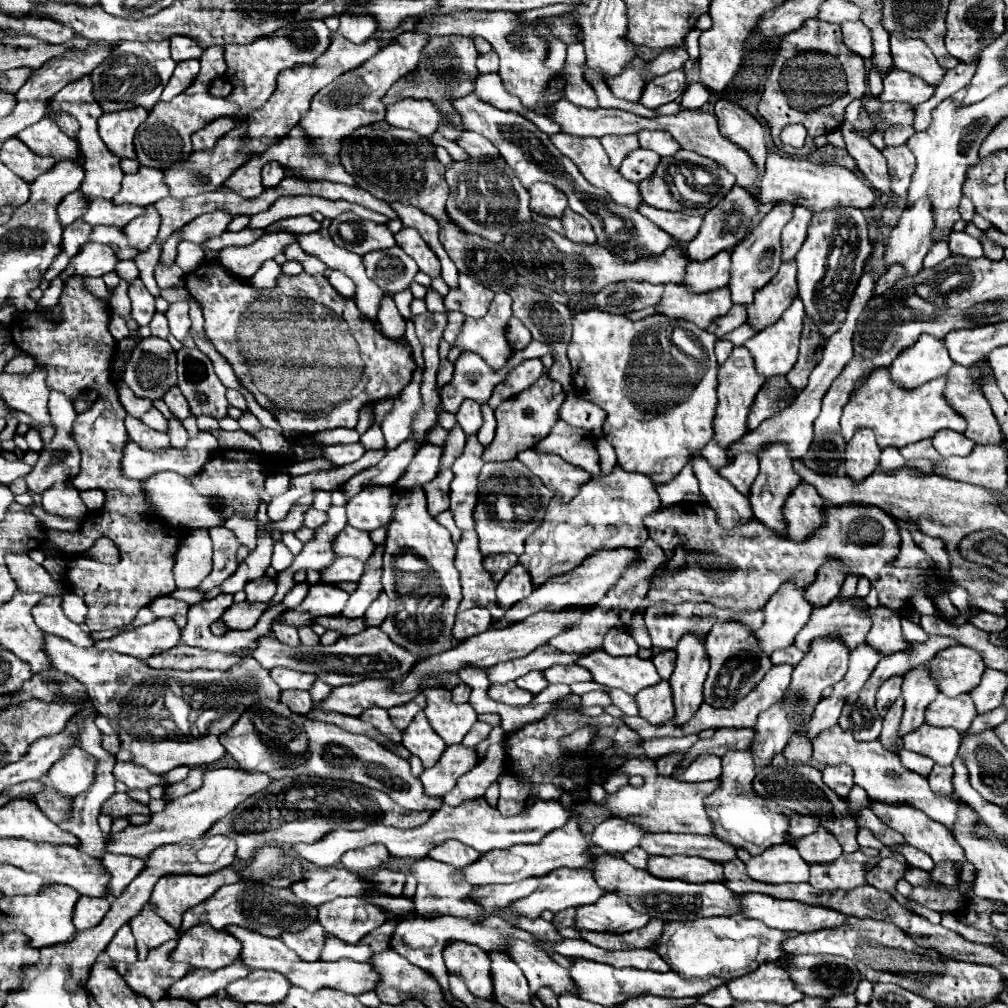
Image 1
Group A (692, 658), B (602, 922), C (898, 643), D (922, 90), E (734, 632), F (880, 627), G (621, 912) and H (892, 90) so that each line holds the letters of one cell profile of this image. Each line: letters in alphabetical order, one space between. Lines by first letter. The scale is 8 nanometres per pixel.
A
B G
C F
D H
E

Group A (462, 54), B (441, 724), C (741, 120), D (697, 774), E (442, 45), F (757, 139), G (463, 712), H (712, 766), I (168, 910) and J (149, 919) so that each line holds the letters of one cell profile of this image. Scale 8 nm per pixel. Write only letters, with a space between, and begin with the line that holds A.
A E
B G
C F
D H
I
J

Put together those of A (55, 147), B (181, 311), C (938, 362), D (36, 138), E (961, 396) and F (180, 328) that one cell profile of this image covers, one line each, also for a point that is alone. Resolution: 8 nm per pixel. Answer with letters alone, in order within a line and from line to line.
A D
B F
C
E

